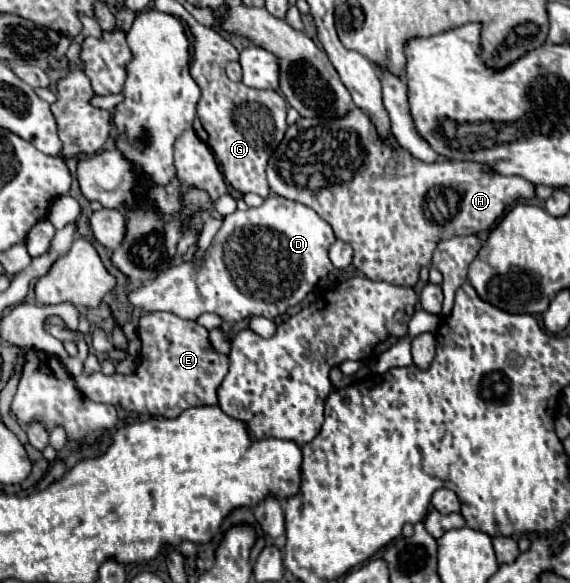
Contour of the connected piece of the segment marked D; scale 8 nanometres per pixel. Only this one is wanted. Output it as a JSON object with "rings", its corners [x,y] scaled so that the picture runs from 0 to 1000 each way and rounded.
{"rings":[[[474,333],[453,357],[435,357],[428,364],[414,360],[393,370],[393,384],[351,446],[333,446],[295,460],[274,480],[232,497],[225,504],[225,518],[253,535],[291,532],[316,542],[319,549],[344,549],[358,535],[375,535],[396,552],[418,552],[442,542],[463,542],[477,549],[498,539],[509,525],[530,518],[537,504],[558,487],[558,480],[586,463],[575,443],[575,425],[586,412],[582,388],[547,357]]]}

